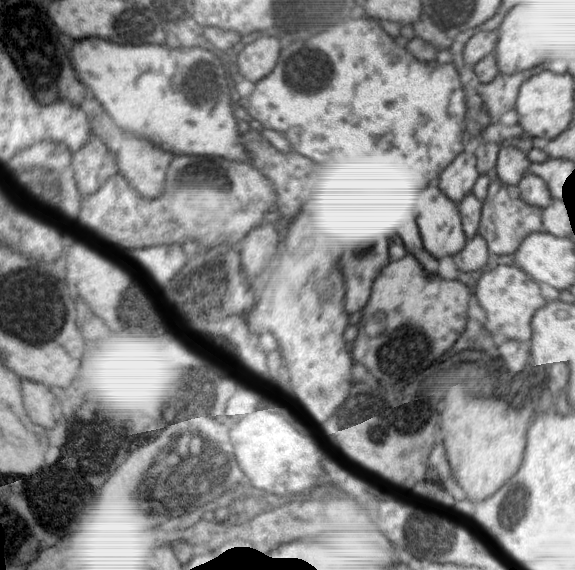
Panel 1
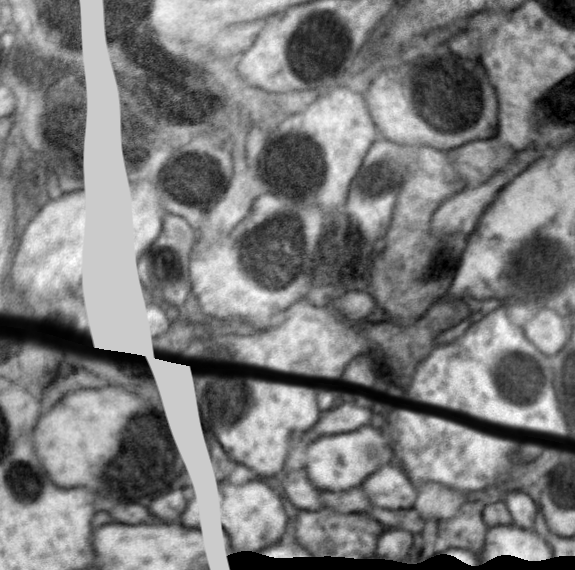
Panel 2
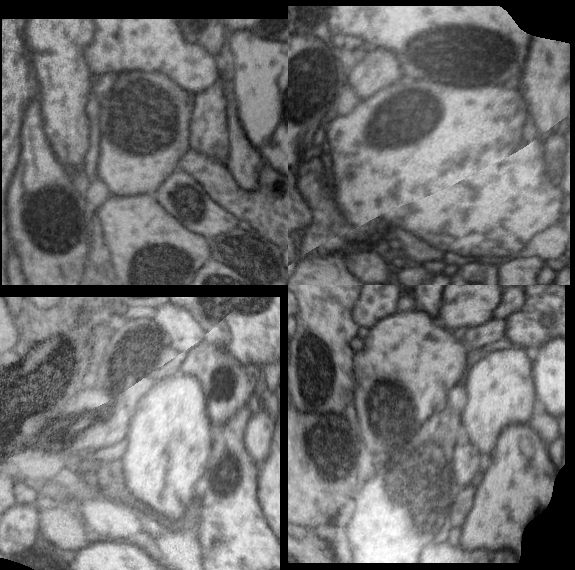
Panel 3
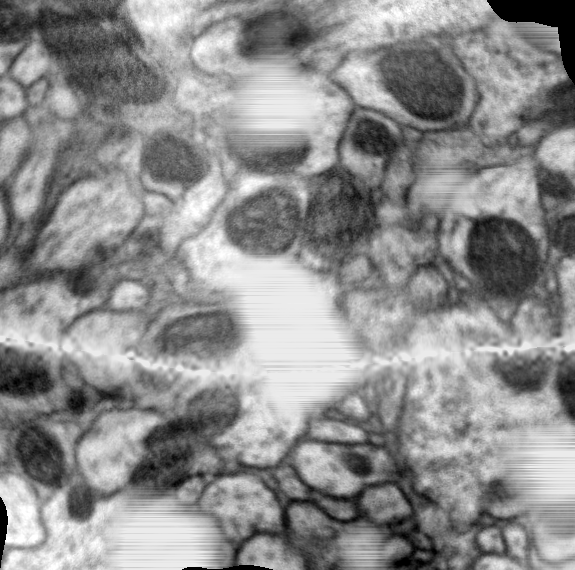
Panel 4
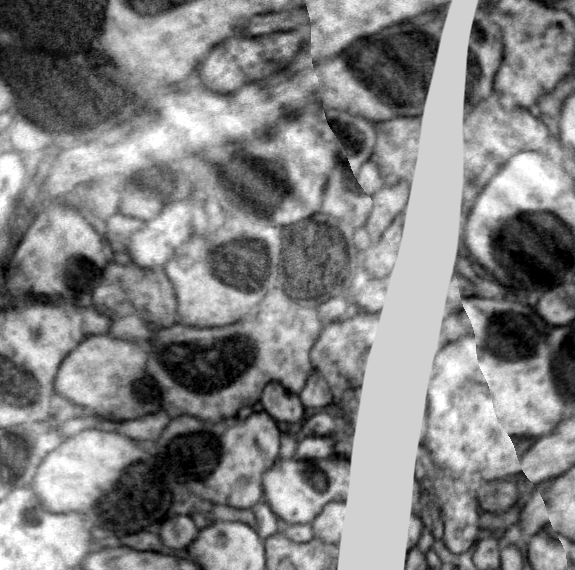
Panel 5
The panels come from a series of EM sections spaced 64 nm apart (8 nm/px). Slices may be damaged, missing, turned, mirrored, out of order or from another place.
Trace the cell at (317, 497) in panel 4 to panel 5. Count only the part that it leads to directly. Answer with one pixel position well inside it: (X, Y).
(304, 534)

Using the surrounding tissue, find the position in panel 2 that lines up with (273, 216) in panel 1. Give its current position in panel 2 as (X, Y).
(377, 317)

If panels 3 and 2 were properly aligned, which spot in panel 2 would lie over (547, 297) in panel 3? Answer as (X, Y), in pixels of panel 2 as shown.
(356, 536)

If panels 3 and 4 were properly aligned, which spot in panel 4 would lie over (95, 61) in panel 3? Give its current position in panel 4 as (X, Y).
(455, 32)

